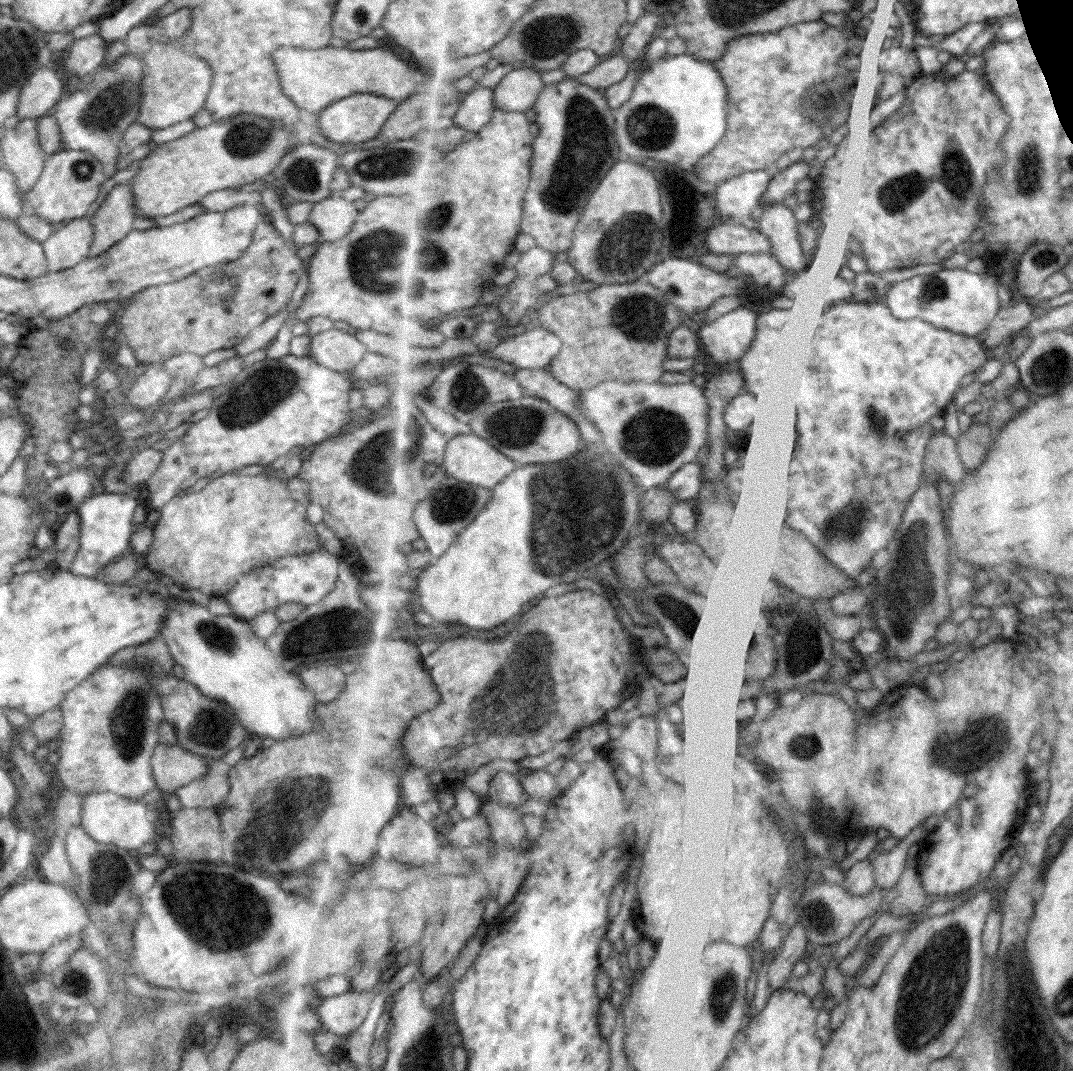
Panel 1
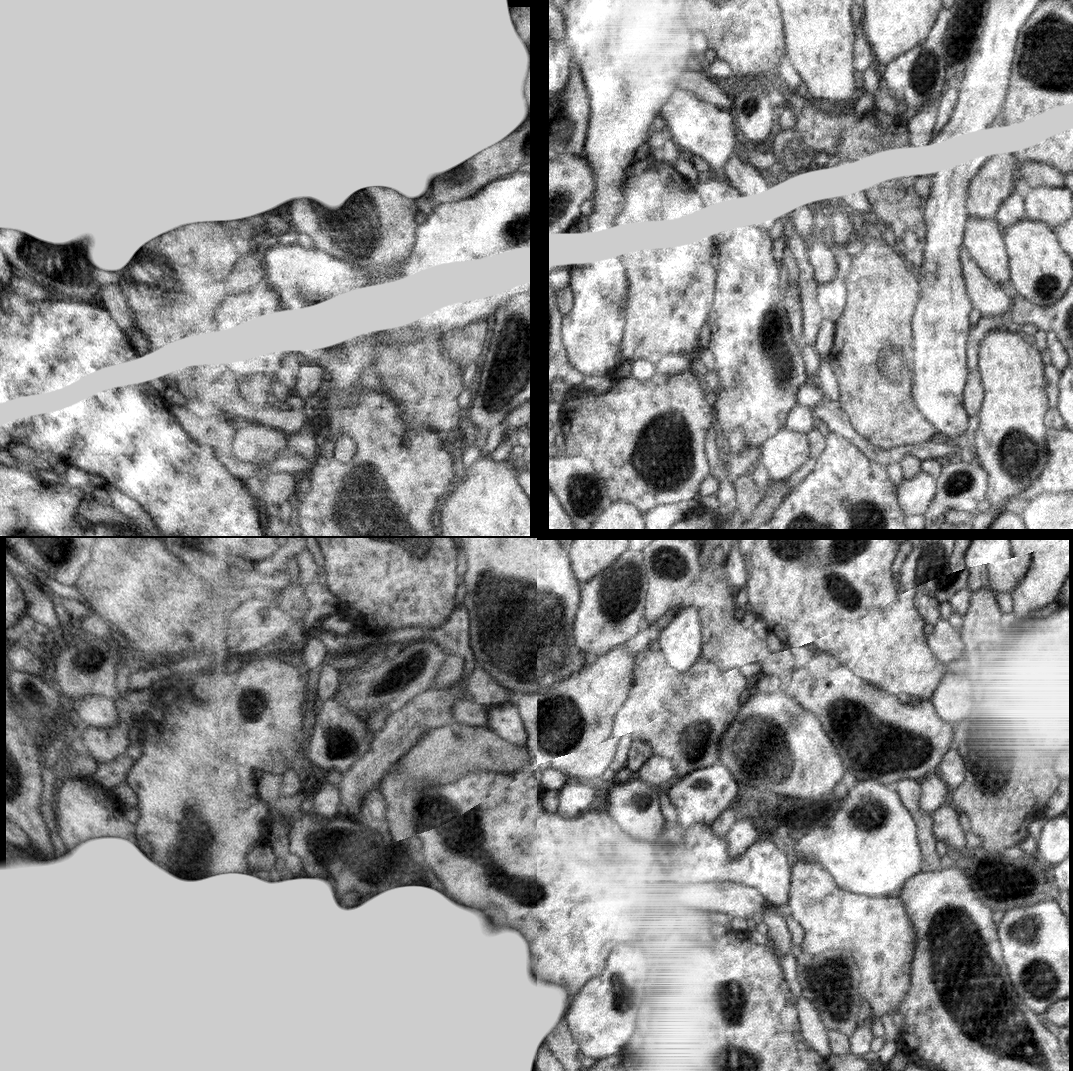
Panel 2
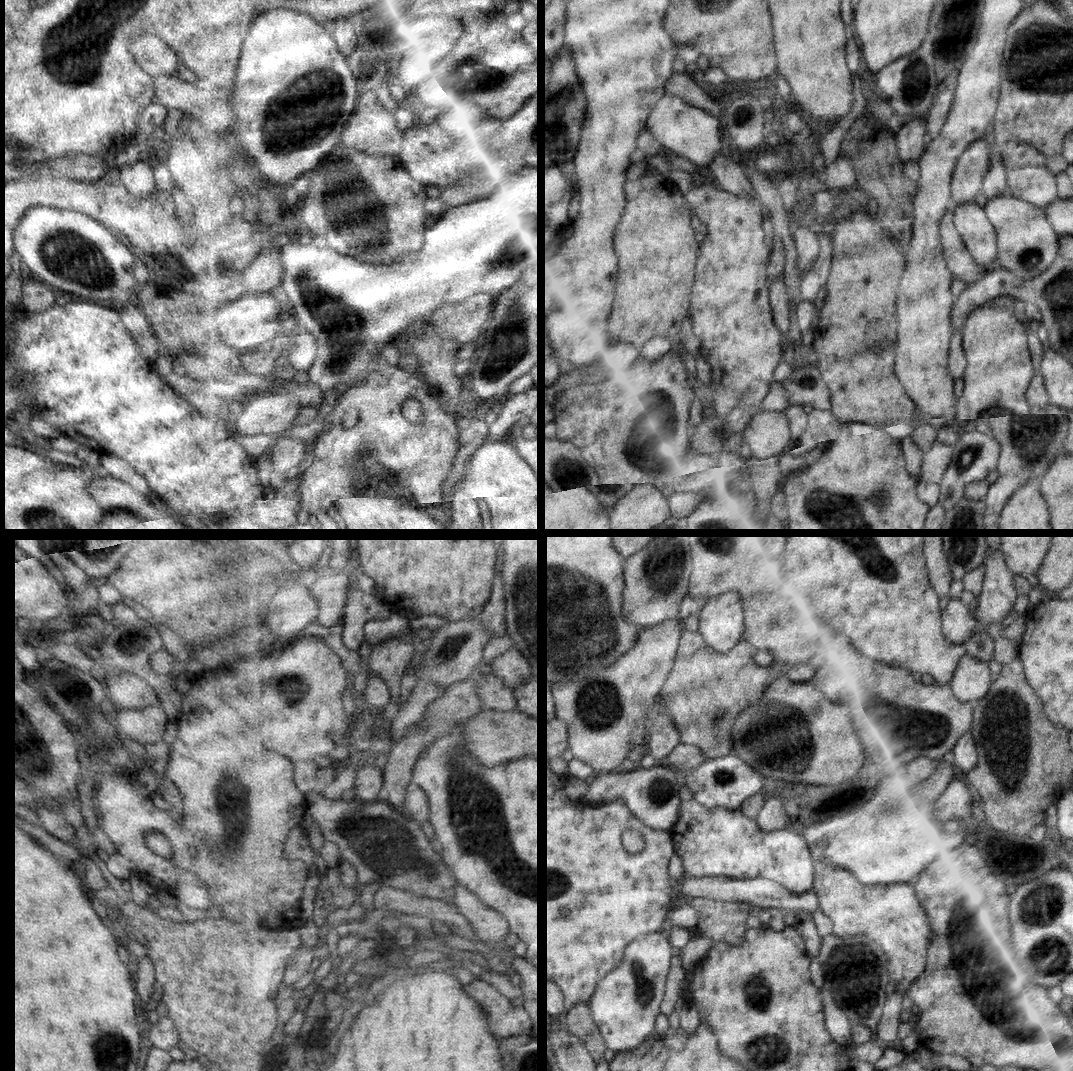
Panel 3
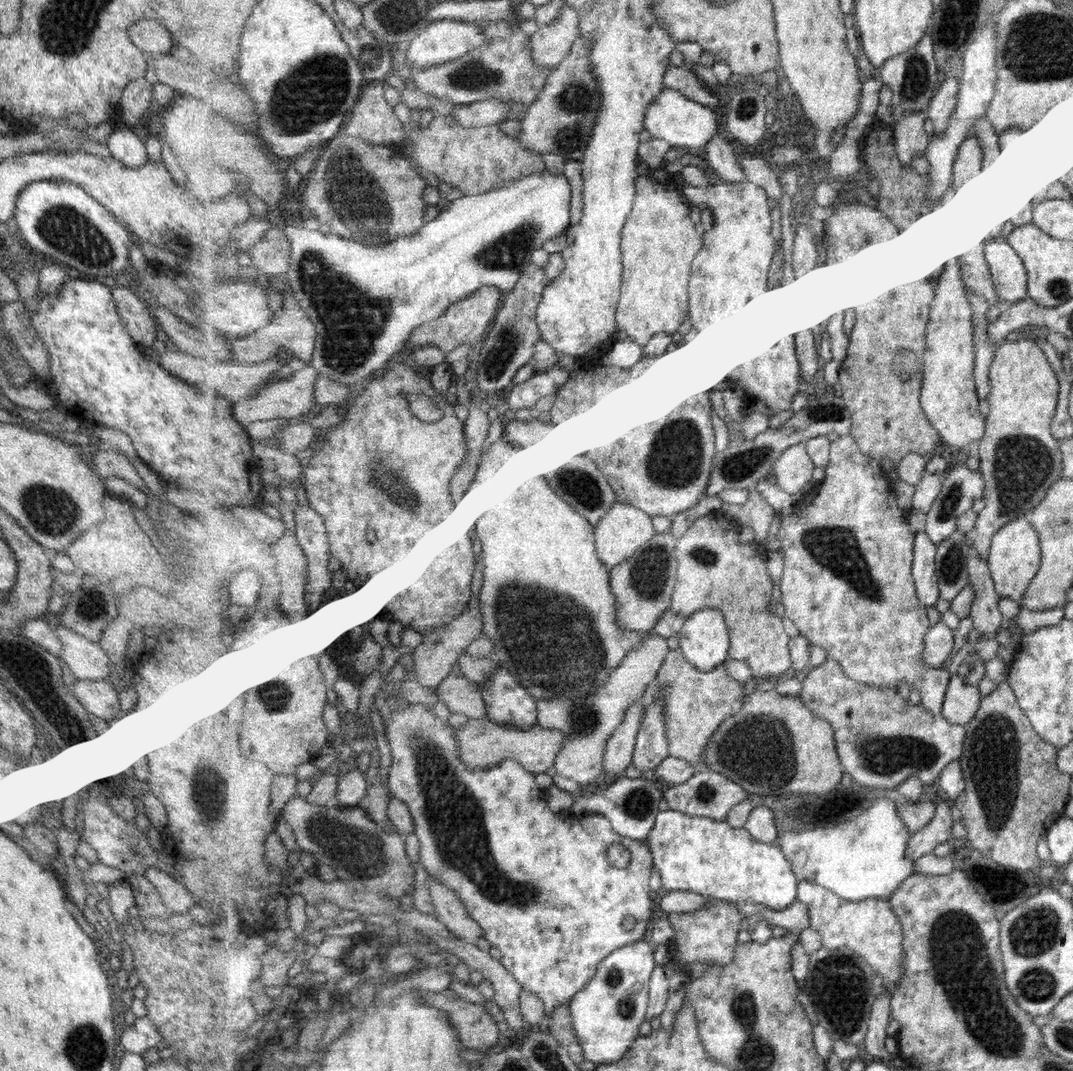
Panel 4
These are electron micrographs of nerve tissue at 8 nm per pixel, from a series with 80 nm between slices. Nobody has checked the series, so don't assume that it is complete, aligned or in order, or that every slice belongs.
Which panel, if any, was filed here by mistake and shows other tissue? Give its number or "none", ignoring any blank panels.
none

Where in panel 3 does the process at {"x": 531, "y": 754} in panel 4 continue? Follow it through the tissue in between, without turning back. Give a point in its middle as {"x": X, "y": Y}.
{"x": 494, "y": 737}

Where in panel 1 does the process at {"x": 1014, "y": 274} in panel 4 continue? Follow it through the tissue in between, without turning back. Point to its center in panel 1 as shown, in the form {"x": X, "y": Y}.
{"x": 65, "y": 247}

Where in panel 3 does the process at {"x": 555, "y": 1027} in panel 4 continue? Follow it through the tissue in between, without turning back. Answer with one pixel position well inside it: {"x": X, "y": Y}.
{"x": 580, "y": 1021}

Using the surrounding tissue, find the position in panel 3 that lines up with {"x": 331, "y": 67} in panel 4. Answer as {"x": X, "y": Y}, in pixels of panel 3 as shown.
{"x": 329, "y": 79}

